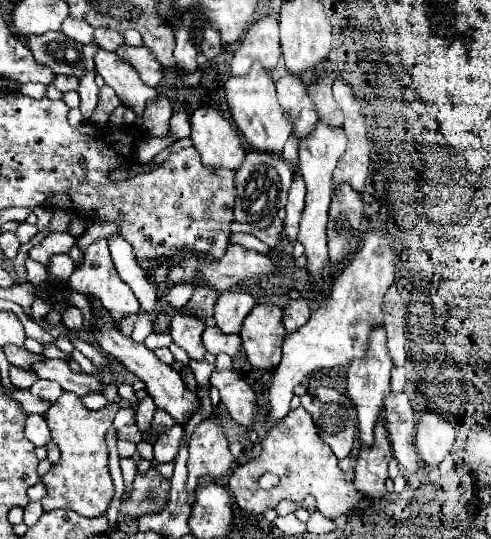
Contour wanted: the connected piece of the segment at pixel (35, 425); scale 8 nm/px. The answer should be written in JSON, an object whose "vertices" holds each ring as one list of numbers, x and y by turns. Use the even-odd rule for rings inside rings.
{"vertices":[[31,414,25,420,25,436,35,444,35,446,45,446,51,438,47,422,41,414]]}

